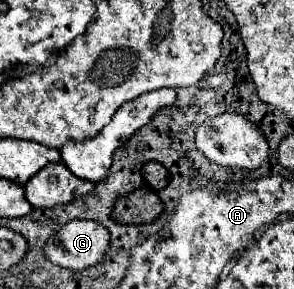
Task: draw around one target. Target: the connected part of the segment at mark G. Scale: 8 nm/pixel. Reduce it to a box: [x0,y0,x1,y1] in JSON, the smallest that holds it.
[44,221,110,271]

